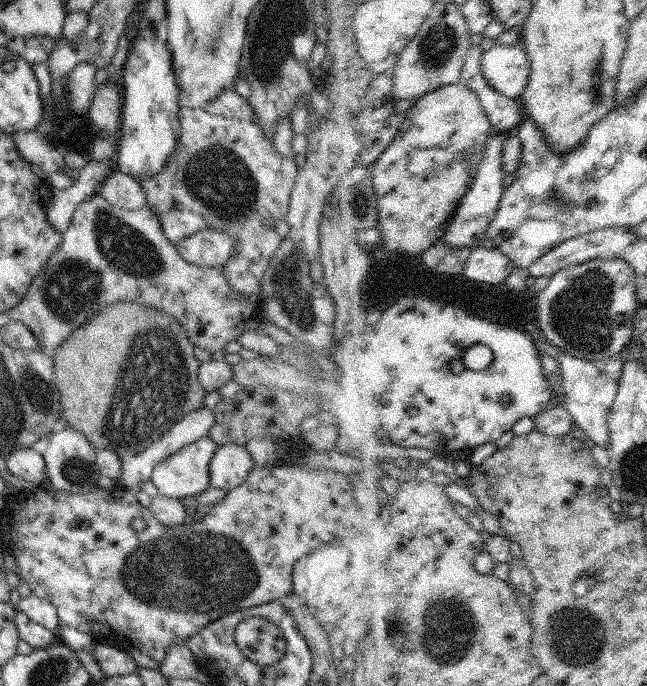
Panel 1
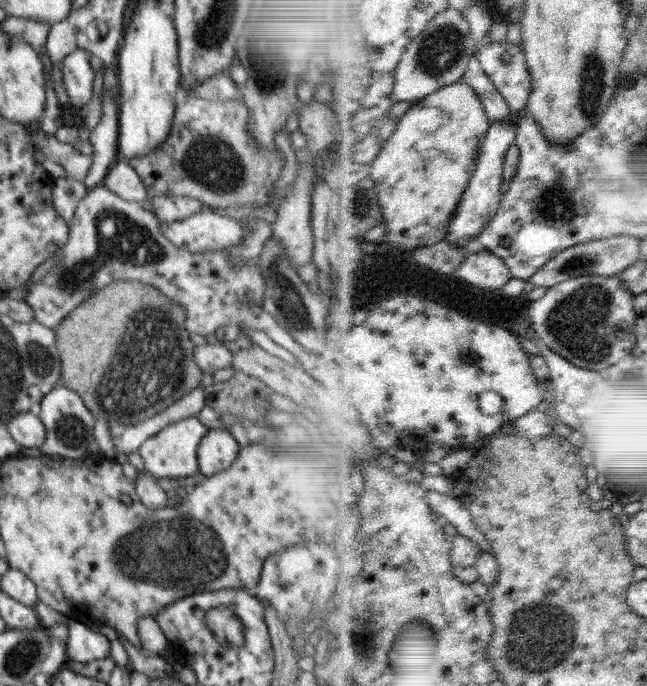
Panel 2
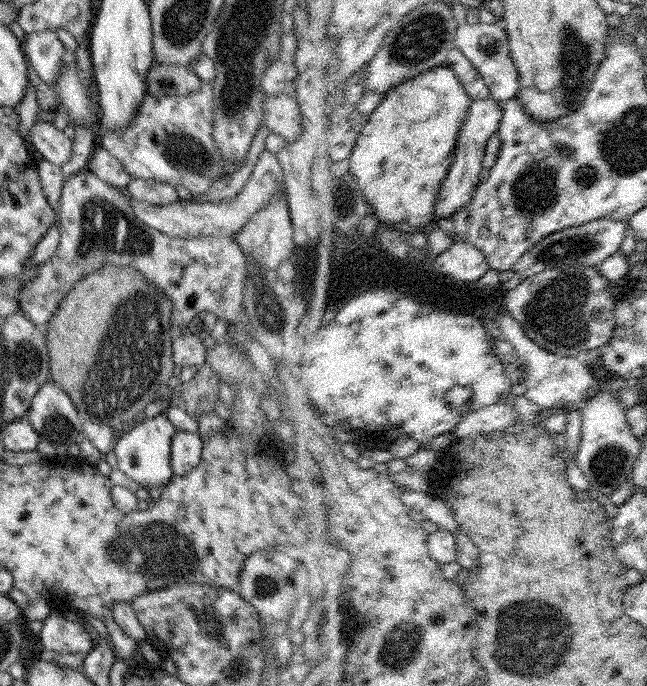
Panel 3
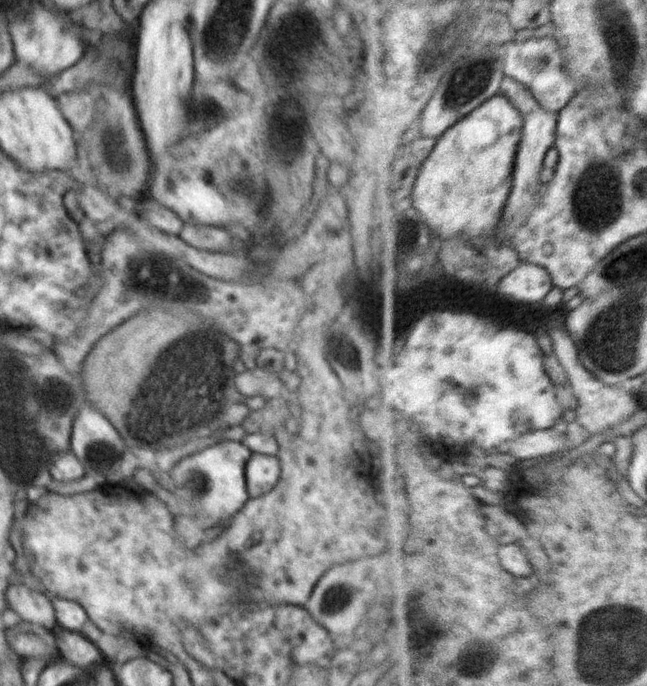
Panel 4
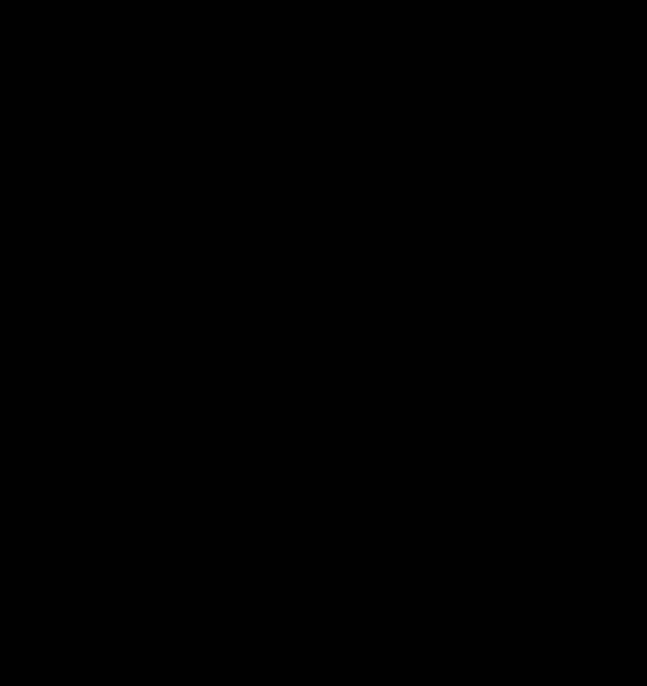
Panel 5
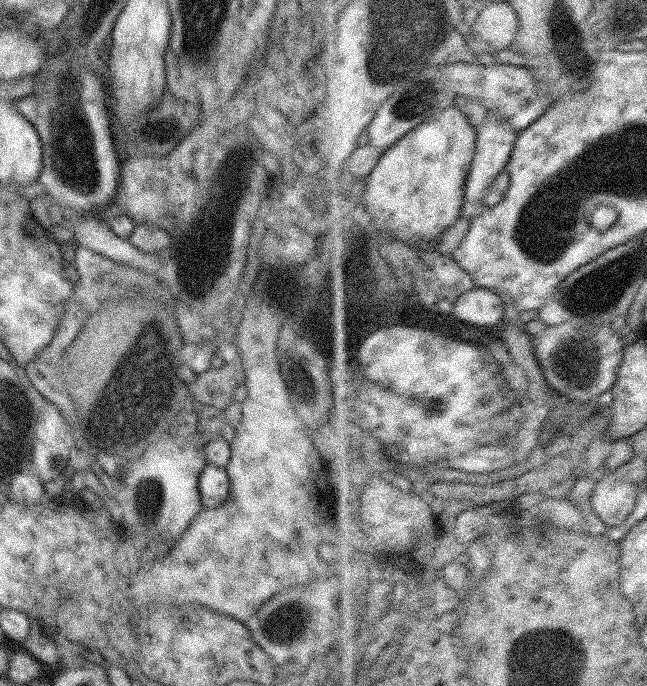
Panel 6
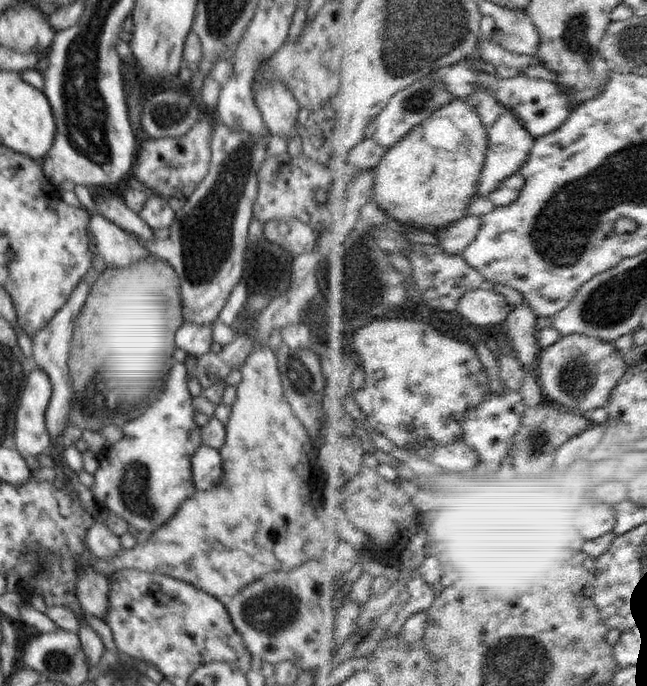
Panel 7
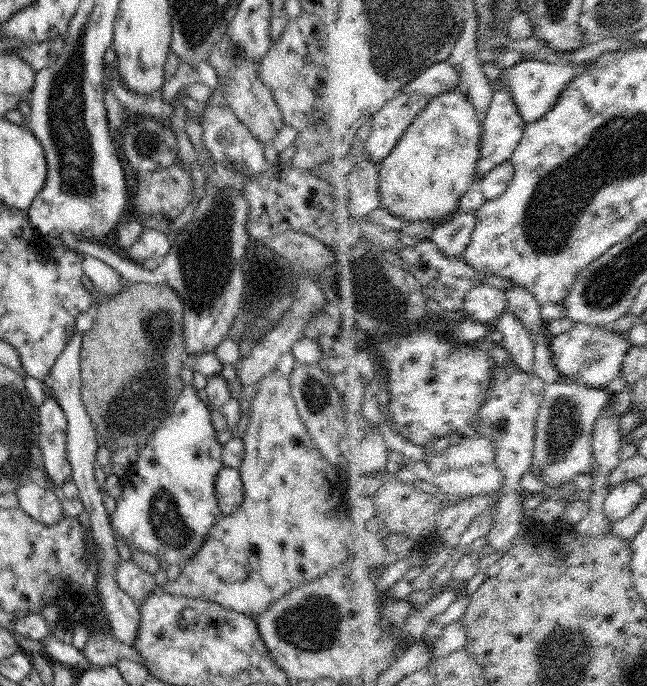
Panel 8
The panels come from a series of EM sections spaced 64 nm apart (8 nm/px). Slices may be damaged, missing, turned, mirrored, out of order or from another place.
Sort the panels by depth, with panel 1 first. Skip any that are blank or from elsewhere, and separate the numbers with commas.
1, 2, 3, 4, 6, 7, 8

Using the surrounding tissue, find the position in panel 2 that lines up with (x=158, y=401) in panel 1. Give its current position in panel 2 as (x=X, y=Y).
(x=156, y=379)

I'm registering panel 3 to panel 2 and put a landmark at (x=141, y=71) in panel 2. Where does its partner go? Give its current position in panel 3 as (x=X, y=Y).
(x=116, y=56)

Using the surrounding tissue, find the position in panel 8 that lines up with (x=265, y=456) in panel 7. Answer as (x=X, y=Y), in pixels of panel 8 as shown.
(x=285, y=474)

